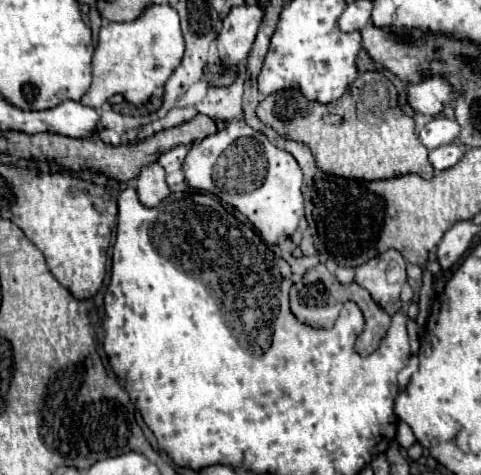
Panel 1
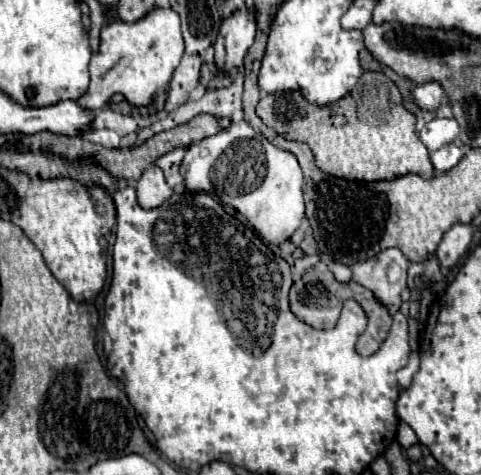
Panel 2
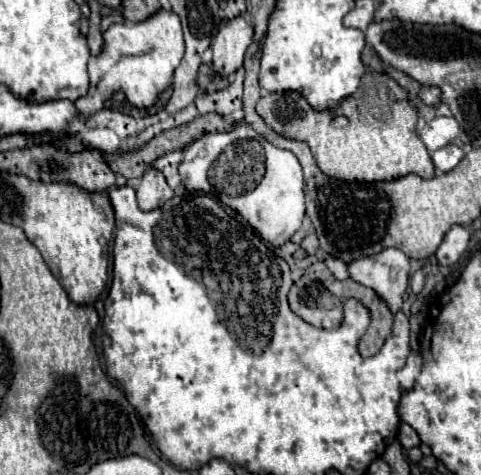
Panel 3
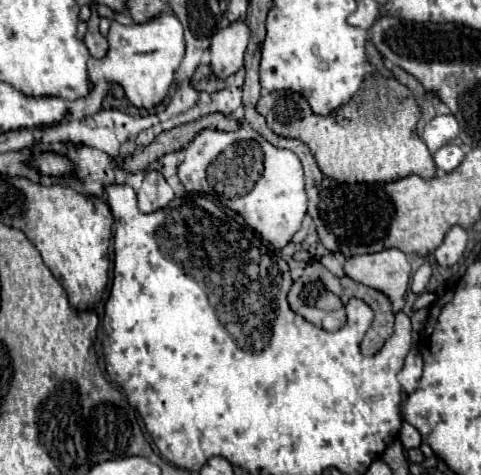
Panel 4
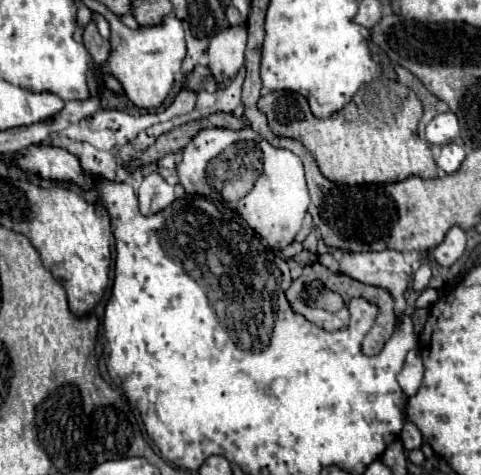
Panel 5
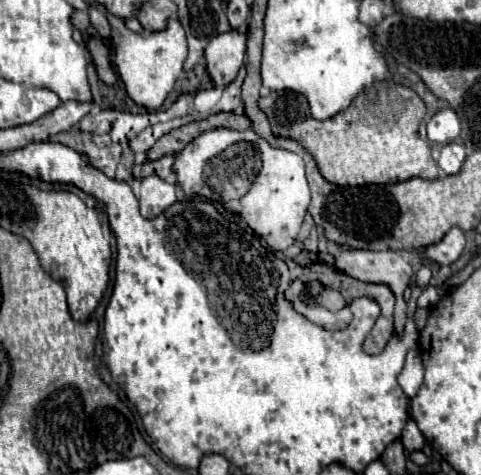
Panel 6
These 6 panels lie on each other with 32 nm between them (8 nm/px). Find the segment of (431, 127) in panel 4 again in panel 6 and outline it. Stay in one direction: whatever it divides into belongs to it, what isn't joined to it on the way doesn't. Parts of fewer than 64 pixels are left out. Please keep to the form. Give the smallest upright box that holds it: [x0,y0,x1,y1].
[428,106,460,142]

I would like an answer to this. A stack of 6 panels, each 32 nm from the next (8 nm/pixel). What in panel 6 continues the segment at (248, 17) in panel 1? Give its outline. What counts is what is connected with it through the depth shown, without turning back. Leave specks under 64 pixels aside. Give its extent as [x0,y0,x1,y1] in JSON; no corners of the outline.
[204,30,246,86]

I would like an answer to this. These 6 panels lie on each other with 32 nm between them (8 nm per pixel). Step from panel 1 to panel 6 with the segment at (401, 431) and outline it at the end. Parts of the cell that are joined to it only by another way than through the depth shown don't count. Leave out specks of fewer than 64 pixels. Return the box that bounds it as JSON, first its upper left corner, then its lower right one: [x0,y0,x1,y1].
[402,420,424,452]

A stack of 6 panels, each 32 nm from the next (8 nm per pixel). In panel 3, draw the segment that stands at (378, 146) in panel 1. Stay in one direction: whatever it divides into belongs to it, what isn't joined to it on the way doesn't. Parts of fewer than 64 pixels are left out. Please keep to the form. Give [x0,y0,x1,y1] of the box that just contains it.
[260,72,434,182]

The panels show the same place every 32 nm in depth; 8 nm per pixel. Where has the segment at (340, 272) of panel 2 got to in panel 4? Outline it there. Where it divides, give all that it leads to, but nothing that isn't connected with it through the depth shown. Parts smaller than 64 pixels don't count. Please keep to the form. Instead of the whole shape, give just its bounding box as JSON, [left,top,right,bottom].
[320,254,344,276]

